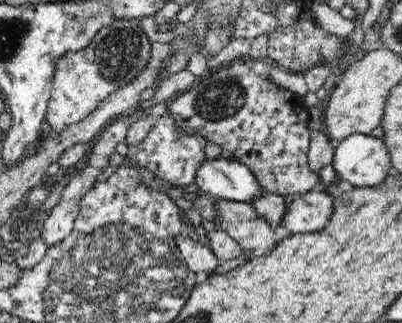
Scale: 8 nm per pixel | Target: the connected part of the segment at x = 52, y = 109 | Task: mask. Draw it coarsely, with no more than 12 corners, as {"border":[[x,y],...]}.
{"border":[[134,19],[102,27],[57,61],[45,115],[82,121],[146,67]]}

